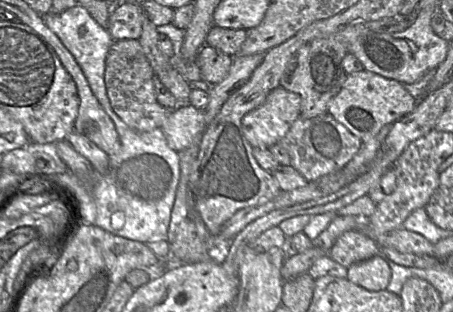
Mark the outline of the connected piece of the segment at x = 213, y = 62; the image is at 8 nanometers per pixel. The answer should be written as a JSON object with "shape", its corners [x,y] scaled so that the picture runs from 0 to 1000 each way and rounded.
{"shape":[[[448,144],[433,183],[444,247],[466,272],[488,263],[503,237],[517,183],[464,147]]]}

